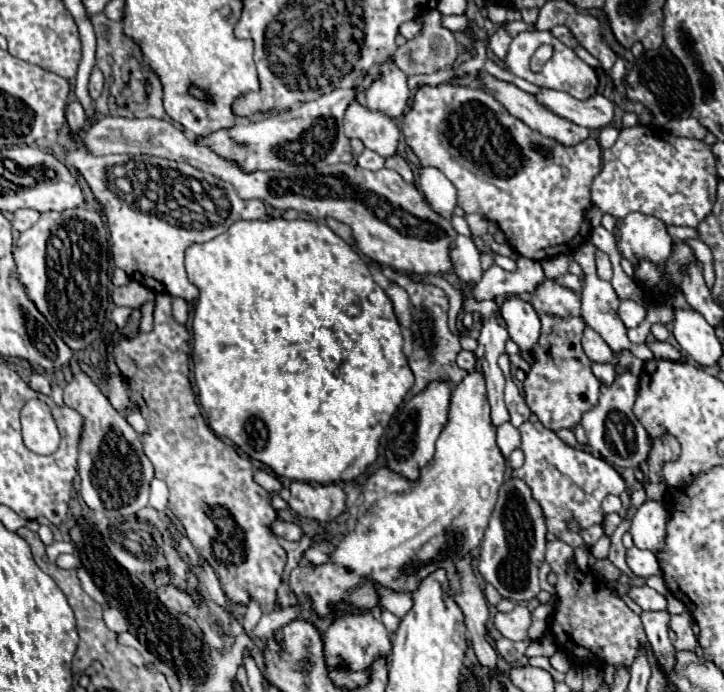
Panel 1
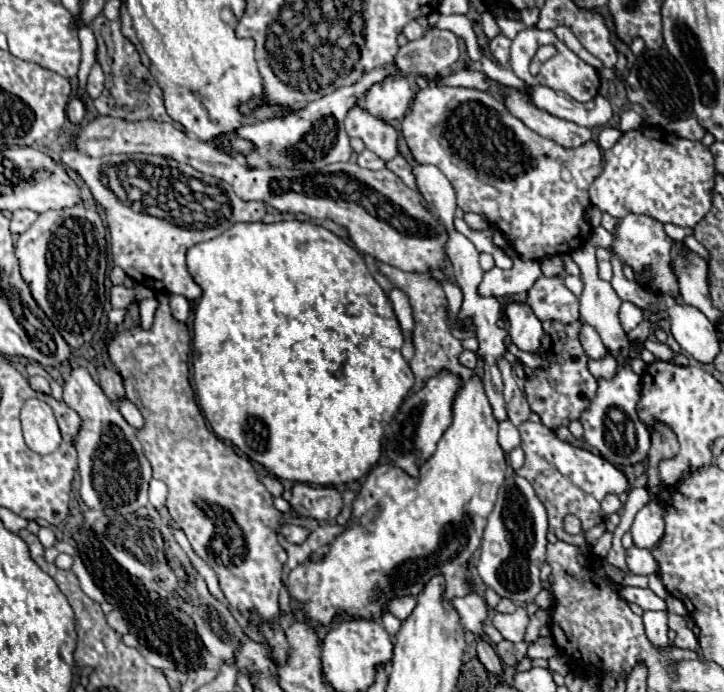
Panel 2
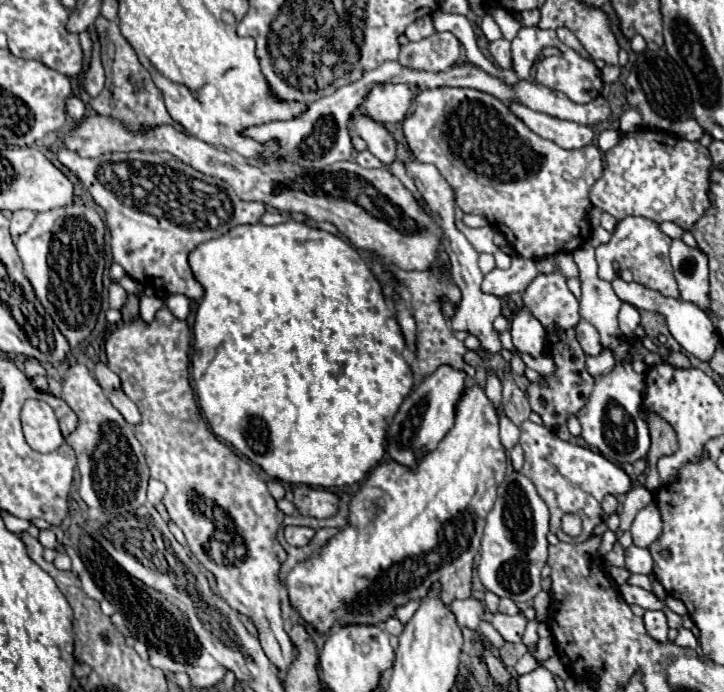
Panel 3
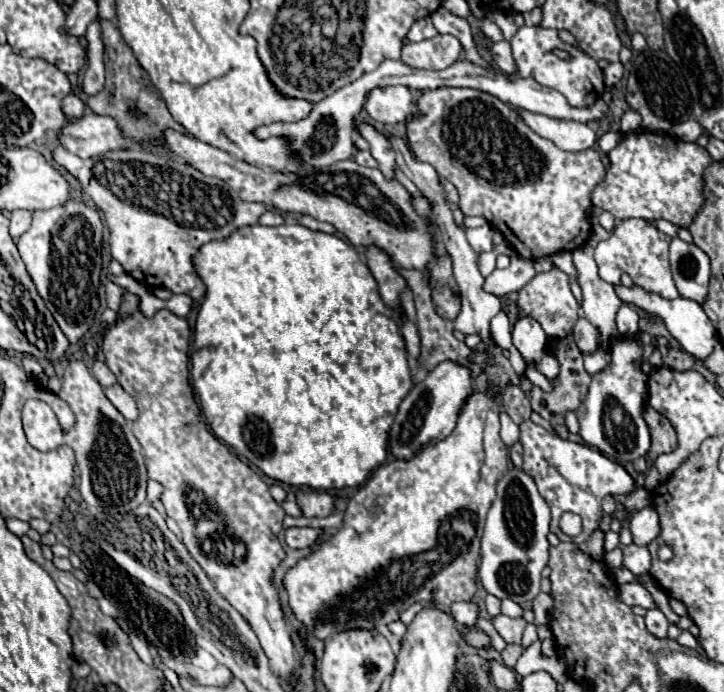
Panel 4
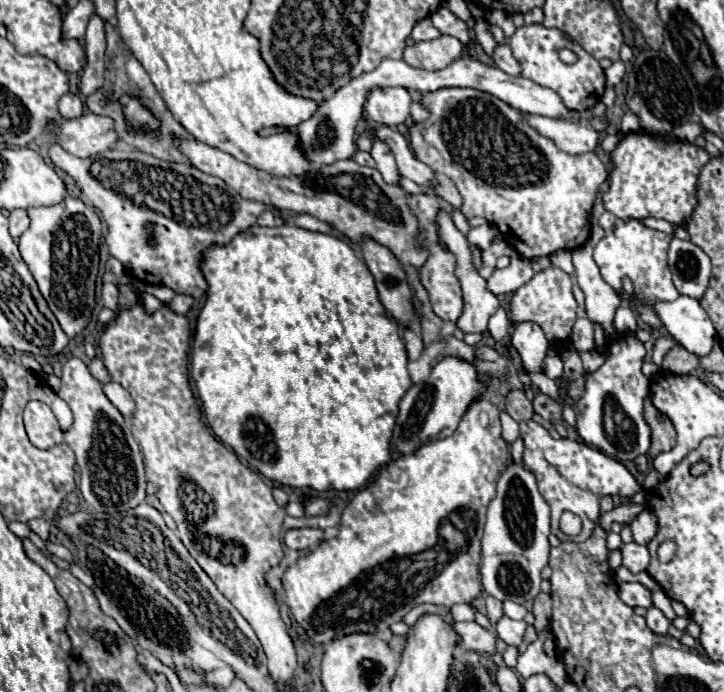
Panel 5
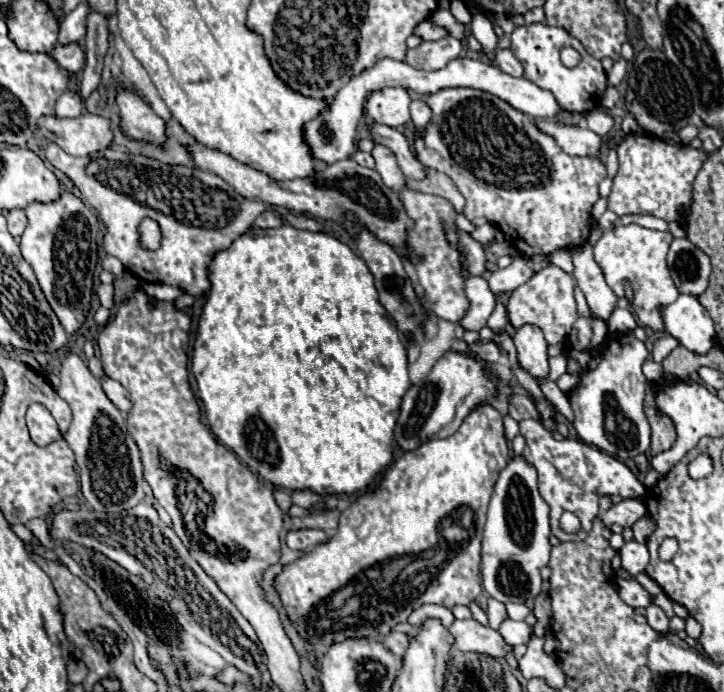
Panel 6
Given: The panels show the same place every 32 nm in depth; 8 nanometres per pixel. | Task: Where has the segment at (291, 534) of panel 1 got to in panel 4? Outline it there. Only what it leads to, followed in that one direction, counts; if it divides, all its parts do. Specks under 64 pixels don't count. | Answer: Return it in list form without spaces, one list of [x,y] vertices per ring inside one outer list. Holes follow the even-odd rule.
[[[288,528],[286,544],[290,548],[312,548],[320,536],[322,536],[322,530],[316,530],[316,528]]]

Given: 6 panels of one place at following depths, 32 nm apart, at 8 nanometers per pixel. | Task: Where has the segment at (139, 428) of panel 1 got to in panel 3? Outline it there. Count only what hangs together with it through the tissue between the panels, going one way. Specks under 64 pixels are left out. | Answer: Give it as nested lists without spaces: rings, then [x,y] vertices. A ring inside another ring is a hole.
[[[114,388],[112,392],[108,392],[108,400],[126,418],[126,422],[130,422],[130,424],[138,424],[140,422],[140,412],[138,412],[136,404],[124,394],[122,388]]]

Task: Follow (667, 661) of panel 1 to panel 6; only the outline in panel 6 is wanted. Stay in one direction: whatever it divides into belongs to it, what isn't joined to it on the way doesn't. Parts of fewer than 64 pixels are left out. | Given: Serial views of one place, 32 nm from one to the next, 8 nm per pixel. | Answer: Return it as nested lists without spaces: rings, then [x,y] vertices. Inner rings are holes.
[[[650,604],[646,608],[646,620],[648,624],[656,630],[656,632],[666,632],[668,630],[668,616],[664,614],[664,610],[658,604]]]

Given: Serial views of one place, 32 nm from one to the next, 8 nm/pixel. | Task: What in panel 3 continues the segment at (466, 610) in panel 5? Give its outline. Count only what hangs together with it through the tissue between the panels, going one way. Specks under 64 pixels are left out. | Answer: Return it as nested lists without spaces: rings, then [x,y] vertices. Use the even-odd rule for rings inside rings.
[[[468,598],[468,600],[454,600],[450,604],[456,620],[460,626],[466,626],[466,628],[478,628],[478,622],[482,620],[482,614],[484,614],[484,606],[480,600],[476,598]]]

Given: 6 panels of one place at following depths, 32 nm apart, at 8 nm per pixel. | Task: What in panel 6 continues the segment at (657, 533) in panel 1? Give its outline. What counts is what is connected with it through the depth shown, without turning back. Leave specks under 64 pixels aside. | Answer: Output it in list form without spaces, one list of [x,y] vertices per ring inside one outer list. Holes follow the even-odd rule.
[[[644,516],[642,520],[638,520],[634,526],[632,526],[632,530],[634,530],[634,538],[638,540],[638,542],[646,542],[646,538],[652,534],[652,530],[654,530],[654,522],[650,520],[650,516]]]

